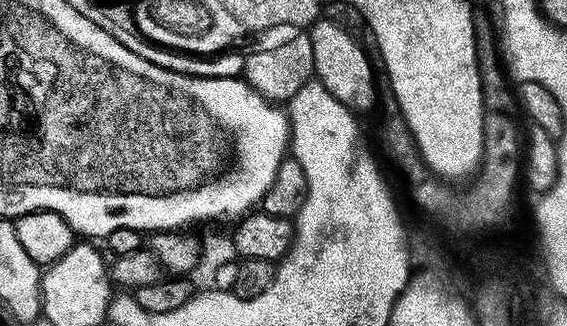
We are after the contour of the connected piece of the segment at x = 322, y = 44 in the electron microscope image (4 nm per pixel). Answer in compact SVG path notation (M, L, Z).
M320 18L310 25L309 35L313 42L314 79L356 114L367 112L375 104L375 76L371 73L371 60L363 48L342 28L331 20Z

